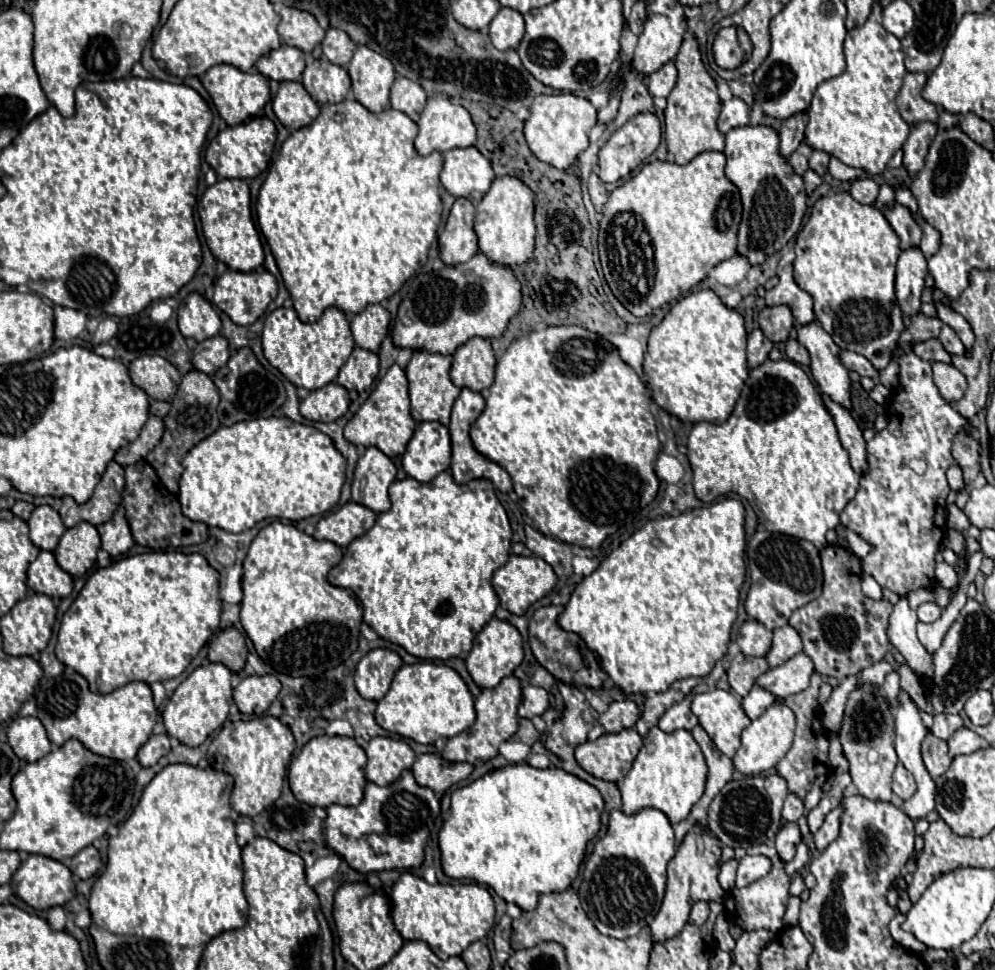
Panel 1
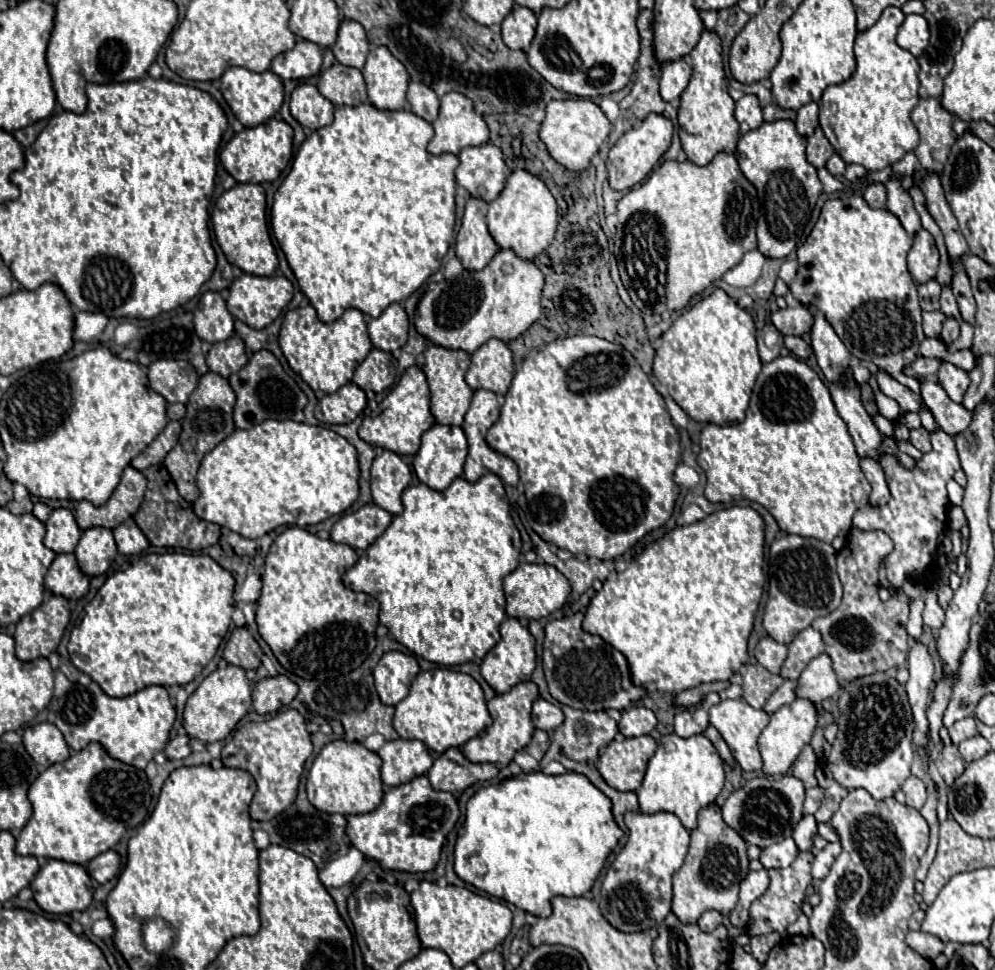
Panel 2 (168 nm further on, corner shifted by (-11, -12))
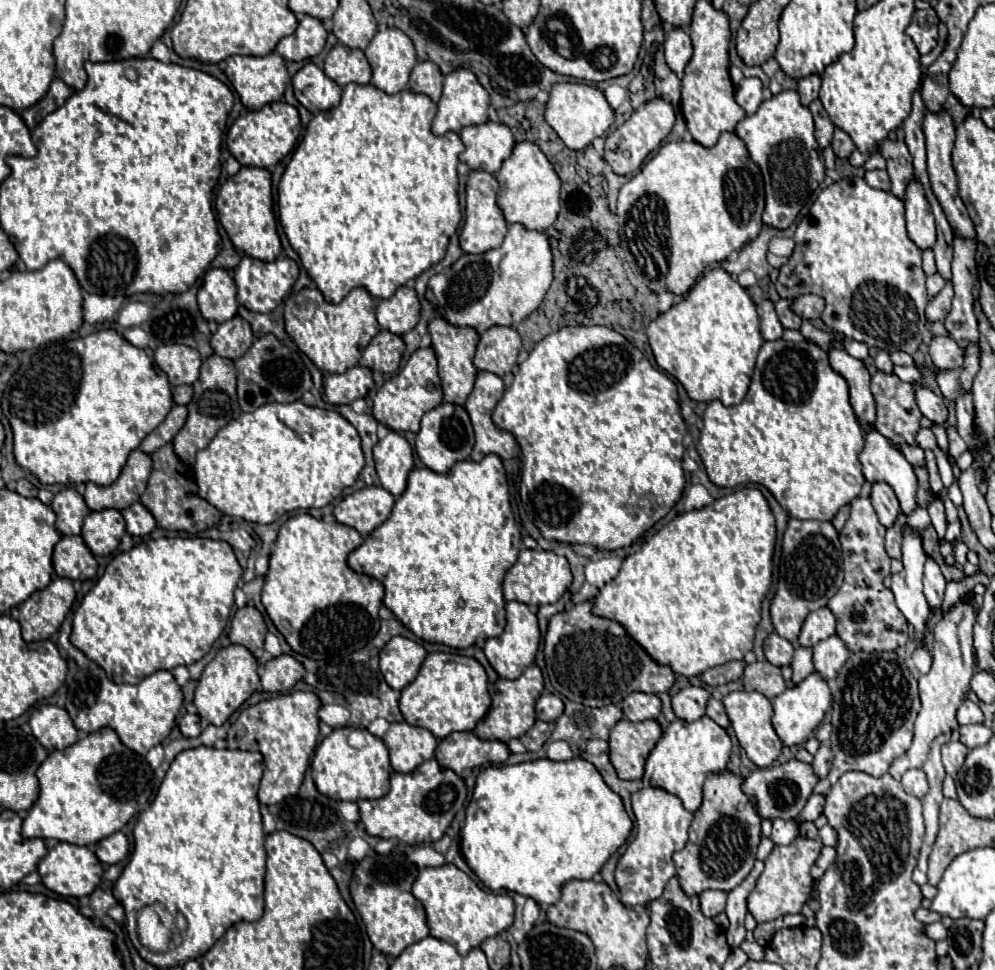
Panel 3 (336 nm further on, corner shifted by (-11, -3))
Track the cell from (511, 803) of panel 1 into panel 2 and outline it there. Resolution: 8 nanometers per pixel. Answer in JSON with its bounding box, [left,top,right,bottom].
[455,771,623,917]

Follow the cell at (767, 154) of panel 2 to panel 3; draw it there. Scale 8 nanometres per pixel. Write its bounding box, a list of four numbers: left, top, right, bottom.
[735,90,825,228]

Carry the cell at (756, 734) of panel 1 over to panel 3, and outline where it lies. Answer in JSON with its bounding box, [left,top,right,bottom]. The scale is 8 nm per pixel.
[771,672,831,746]

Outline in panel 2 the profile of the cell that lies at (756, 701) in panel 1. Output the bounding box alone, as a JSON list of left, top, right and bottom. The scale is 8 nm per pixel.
[763,681,795,715]

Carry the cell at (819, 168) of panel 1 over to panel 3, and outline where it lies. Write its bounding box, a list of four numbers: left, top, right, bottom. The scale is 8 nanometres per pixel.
[831,128,853,158]

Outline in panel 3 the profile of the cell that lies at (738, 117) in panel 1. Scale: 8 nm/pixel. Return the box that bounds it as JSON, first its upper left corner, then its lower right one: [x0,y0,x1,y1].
[735,78,763,114]

